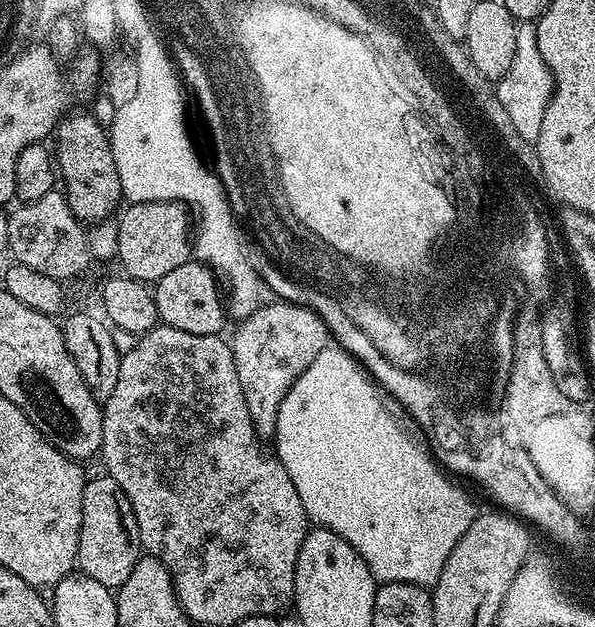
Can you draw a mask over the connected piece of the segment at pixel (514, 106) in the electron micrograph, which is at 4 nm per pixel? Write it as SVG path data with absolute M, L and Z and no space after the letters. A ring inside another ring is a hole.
M533 23L518 24L515 31L515 55L511 59L511 67L495 85L495 96L502 105L504 119L529 143L539 139L539 127L543 123L545 108L553 93L553 75L543 63L543 55L539 55L537 42L537 26Z

